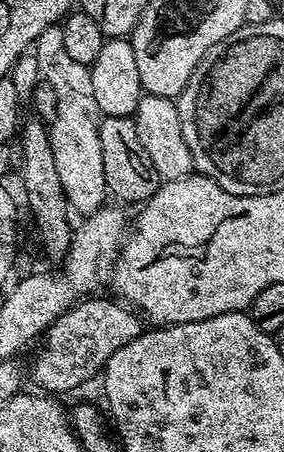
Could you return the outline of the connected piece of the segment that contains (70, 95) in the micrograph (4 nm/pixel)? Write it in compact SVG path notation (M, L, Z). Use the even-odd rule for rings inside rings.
M59 24L46 27L46 31L42 31L42 35L38 35L34 46L34 54L38 61L38 71L40 72L40 80L43 84L54 87L54 96L58 99L58 115L54 115L54 119L50 122L50 128L48 134L50 135L50 151L54 153L54 164L58 167L58 179L62 179L62 187L64 188L64 194L68 200L69 206L73 210L76 209L80 212L80 215L87 215L90 213L96 213L105 204L104 197L106 198L106 190L104 188L104 172L102 171L102 149L101 143L98 139L98 131L100 130L100 121L98 118L101 116L98 103L94 103L94 86L90 83L90 68L82 63L74 63L74 59L70 59L70 55L66 52L66 46L64 46L62 40L62 31Z

